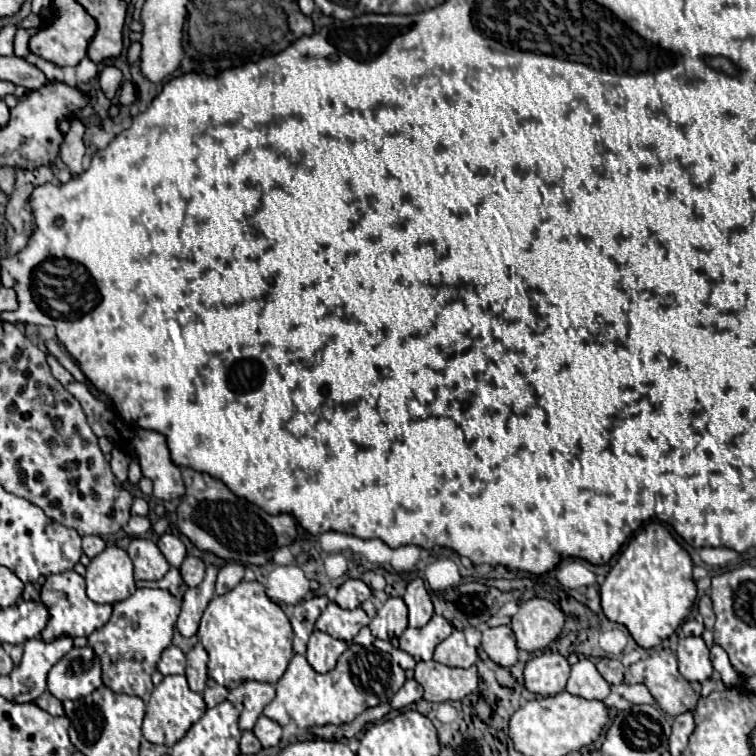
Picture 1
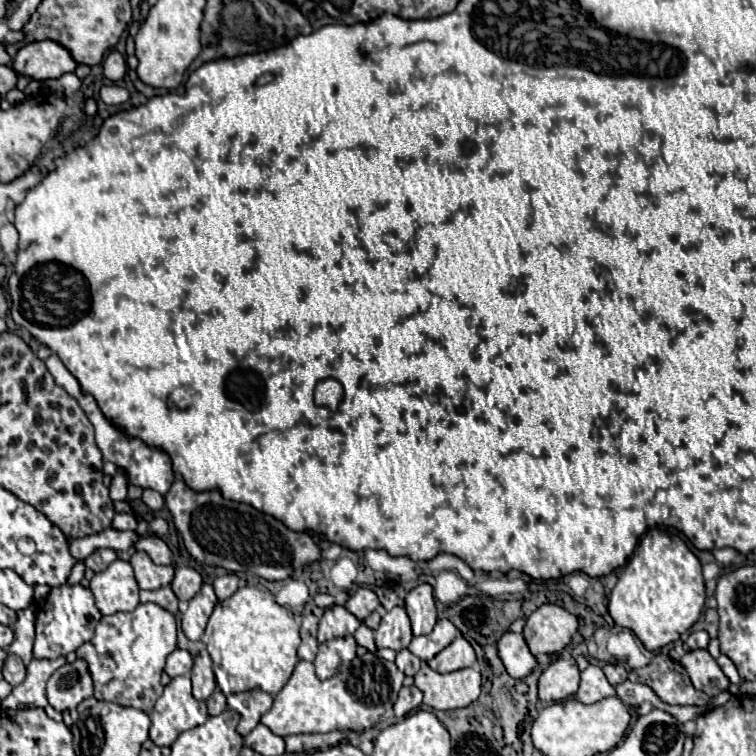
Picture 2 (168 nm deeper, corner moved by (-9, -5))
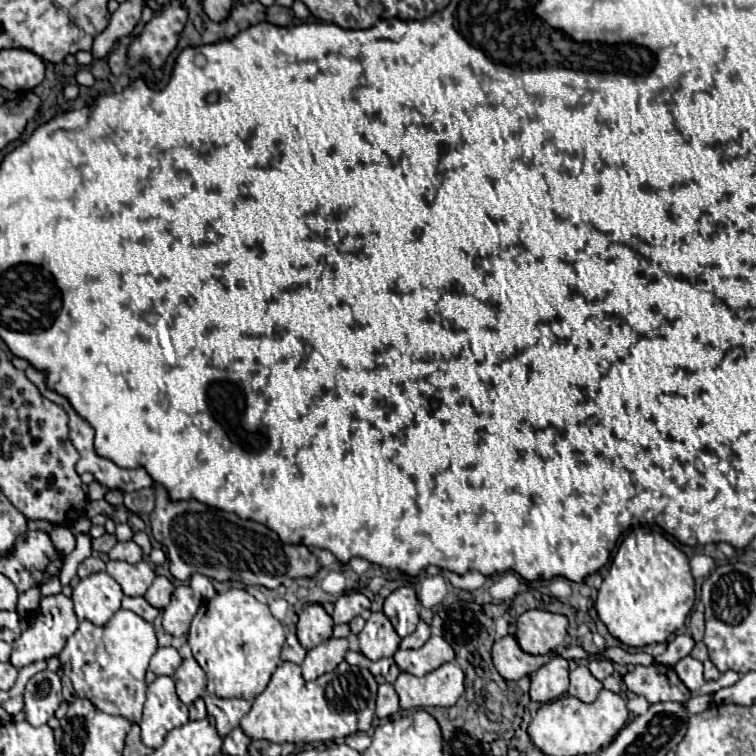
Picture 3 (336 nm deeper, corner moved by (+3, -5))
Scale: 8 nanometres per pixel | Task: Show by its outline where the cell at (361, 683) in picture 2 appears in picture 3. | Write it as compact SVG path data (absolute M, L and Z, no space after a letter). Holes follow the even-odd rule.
M282 662L276 672L272 674L270 684L266 690L256 696L252 710L240 720L240 728L254 740L270 740L270 742L316 742L316 740L330 740L330 738L344 738L354 732L366 732L374 720L374 708L376 708L376 692L378 682L372 676L368 668L350 666L348 662L342 662L334 672L324 674L312 682L306 682L300 674L300 666L294 662Z

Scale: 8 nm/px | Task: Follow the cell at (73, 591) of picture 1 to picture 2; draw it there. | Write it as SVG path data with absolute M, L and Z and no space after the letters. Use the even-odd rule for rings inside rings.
M62 584L62 586L52 588L44 606L36 614L36 640L34 640L32 654L36 658L54 660L54 658L66 656L68 652L74 652L78 646L92 640L94 626L98 624L100 618L102 618L102 614L94 606L94 598L88 588L84 588L80 584L76 584L76 586Z

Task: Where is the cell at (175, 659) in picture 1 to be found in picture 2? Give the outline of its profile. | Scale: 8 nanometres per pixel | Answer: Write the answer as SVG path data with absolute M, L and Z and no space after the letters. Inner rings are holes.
M176 648L176 650L166 658L164 672L166 672L170 678L190 676L190 670L192 670L192 656L190 656L188 650Z

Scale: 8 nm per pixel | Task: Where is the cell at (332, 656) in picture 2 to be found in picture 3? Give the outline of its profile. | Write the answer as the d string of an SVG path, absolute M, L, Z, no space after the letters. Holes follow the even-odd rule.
M330 638L320 646L308 650L306 660L302 662L302 676L306 680L316 680L318 676L332 672L346 656L348 640L346 638Z

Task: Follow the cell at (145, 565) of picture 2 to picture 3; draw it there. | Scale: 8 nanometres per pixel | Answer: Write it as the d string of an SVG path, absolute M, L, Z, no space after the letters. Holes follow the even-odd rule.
M110 560L106 564L108 574L122 586L122 592L126 596L144 596L150 588L152 580L156 578L154 568L144 560L138 564L128 564L122 560Z

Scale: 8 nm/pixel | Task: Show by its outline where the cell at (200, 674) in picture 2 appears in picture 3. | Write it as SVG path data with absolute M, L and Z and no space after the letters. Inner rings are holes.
M188 644L180 648L180 656L182 656L182 664L174 674L176 694L184 704L192 704L198 696L202 696L206 688L206 674L200 668L200 664L194 660Z

